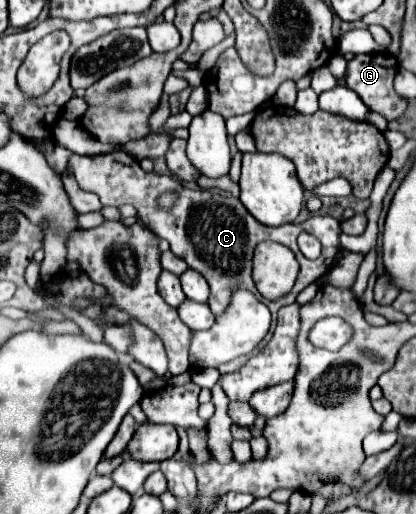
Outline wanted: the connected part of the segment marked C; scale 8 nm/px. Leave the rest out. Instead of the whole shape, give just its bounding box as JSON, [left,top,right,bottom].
[68,150,340,314]

